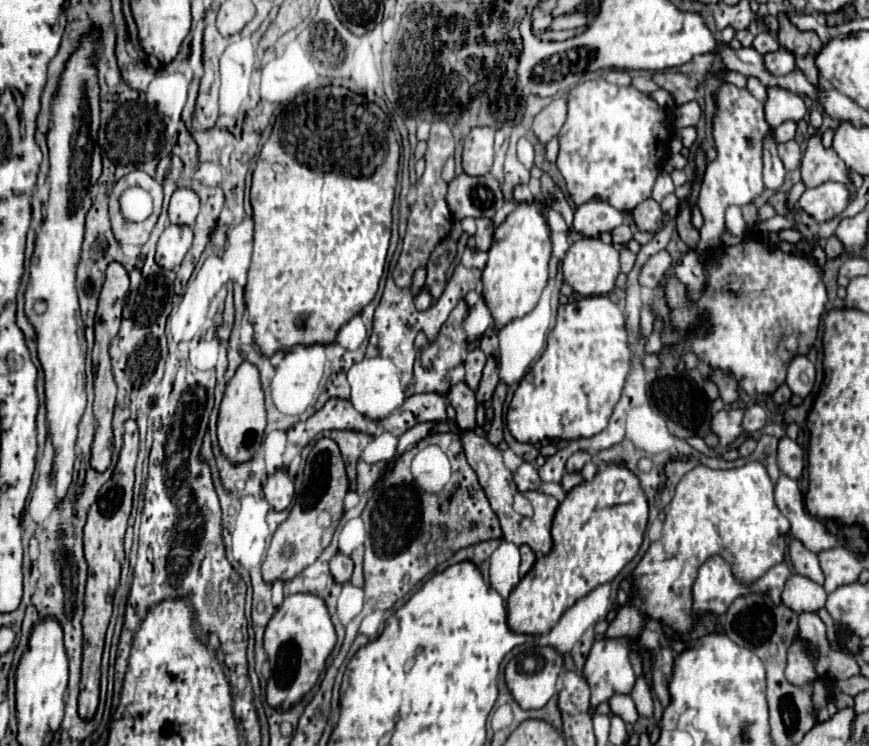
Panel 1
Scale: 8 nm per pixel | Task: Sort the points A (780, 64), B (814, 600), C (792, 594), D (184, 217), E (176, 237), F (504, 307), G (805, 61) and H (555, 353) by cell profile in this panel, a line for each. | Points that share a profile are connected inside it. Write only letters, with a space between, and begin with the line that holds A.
A
B C
D
E
F
G
H

